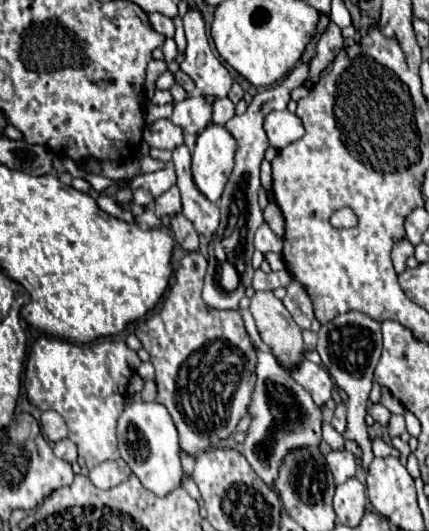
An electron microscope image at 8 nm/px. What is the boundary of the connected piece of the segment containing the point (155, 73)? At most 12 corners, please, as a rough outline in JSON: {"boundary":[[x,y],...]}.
{"boundary":[[152,59],[146,69],[144,87],[154,93],[156,79],[166,71],[166,63]]}

